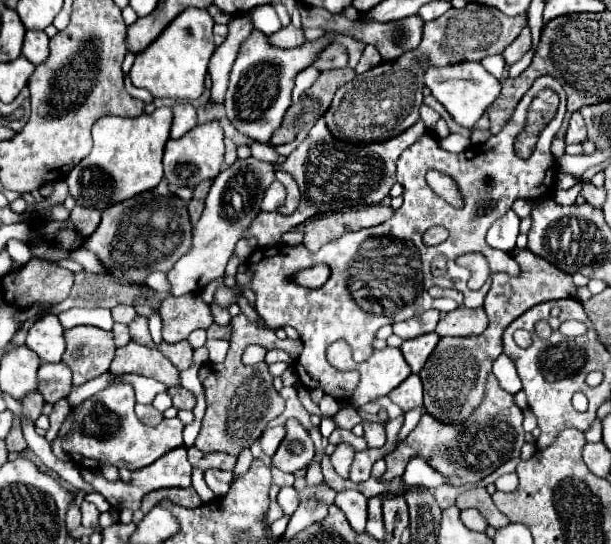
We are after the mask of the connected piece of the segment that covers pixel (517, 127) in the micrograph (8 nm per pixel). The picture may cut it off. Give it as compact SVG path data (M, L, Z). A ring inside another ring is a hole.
M541 76L533 86L531 90L523 96L523 100L517 104L515 108L515 114L511 116L511 120L505 124L505 128L491 136L487 142L483 144L475 144L471 148L467 148L465 152L461 154L451 154L447 150L443 150L439 146L439 140L435 134L431 132L425 132L413 146L409 146L407 150L403 150L403 154L399 156L397 160L397 182L405 188L403 192L403 206L399 210L395 210L395 214L379 224L379 226L373 226L373 228L363 228L363 230L357 230L357 232L347 232L343 234L341 238L325 244L319 252L311 254L303 244L299 246L285 246L285 244L277 244L277 246L259 246L251 256L249 256L249 270L251 270L251 290L257 294L257 312L259 316L265 320L265 324L269 328L283 328L283 326L293 326L299 336L301 336L301 342L303 342L303 352L297 360L297 376L299 380L303 382L305 388L313 390L313 388L321 388L325 394L337 398L337 400L347 400L351 398L357 382L359 382L359 372L357 370L337 370L329 364L327 356L325 356L325 350L331 342L335 340L345 340L349 346L351 346L351 354L353 354L353 360L355 362L365 362L371 352L373 352L373 346L369 346L369 342L373 342L375 338L375 332L385 326L385 324L395 324L395 322L403 322L415 314L423 314L425 310L429 308L435 308L439 312L451 312L455 308L459 308L457 302L453 300L433 300L429 296L429 288L431 286L441 286L441 288L457 288L459 292L463 292L463 306L467 308L479 308L483 306L483 298L487 296L489 288L491 288L491 276L497 274L497 272L509 272L511 276L517 276L519 274L519 264L513 260L511 254L503 252L503 250L495 250L491 248L487 242L485 242L485 234L489 230L489 226L499 218L503 216L511 204L517 200L517 198L527 198L527 200L533 200L533 198L539 198L543 194L543 180L551 168L551 174L553 168L555 168L555 160L551 156L551 142L563 122L563 116L565 116L565 90L563 86L553 78L553 76ZM543 88L553 88L559 98L561 98L561 106L557 110L557 116L541 130L539 134L539 142L537 142L537 148L533 150L533 154L527 158L527 160L519 160L519 156L515 156L515 150L513 150L513 142L515 142L515 136L523 130L523 122L525 122L525 114L527 114L527 108L531 104L531 100L535 98L535 94ZM427 170L439 170L447 176L451 176L457 184L459 184L459 190L463 194L463 200L465 200L465 206L463 210L455 210L453 206L449 206L445 200L441 200L437 194L433 194L433 190L427 186L425 182L425 174ZM487 180L493 180L493 186L487 186ZM431 226L445 226L449 230L449 238L439 244L439 246L425 246L421 236L427 228ZM469 252L477 252L477 254L483 254L487 258L487 262L491 264L491 276L489 276L489 282L483 284L481 290L473 292L467 288L465 284L465 276L463 272L459 272L459 266L455 264L455 258L461 256L461 254L469 254ZM437 254L443 254L447 256L447 274L437 278L431 274L431 260L437 256ZM315 264L327 264L331 268L331 278L329 282L325 282L323 288L319 290L309 290L305 286L299 286L291 280L291 276L299 270L305 270L305 268L311 268Z

